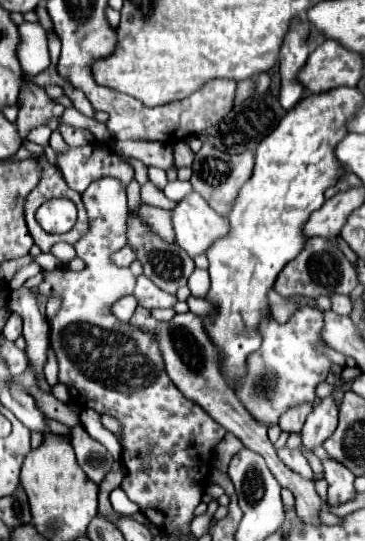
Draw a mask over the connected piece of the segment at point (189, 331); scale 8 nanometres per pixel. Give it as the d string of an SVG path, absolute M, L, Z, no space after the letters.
M139 306L131 318L131 324L159 340L159 350L161 350L161 356L165 362L167 376L177 384L177 388L189 400L197 402L205 412L209 412L211 418L215 422L219 422L227 432L235 434L249 450L257 452L265 458L267 468L271 470L275 480L281 484L281 488L289 488L293 492L295 504L297 504L295 506L297 516L303 522L319 524L317 514L323 510L323 500L317 496L317 492L313 488L313 480L303 480L303 476L295 476L295 472L291 472L289 468L283 468L273 444L267 438L265 426L259 424L247 412L247 408L237 400L235 392L227 392L227 388L223 388L223 378L219 376L219 366L215 364L215 348L211 348L211 340L207 340L205 332L203 332L203 324L199 324L199 316L195 316L193 312L187 312L187 314L175 314L169 322L159 322L145 308Z

